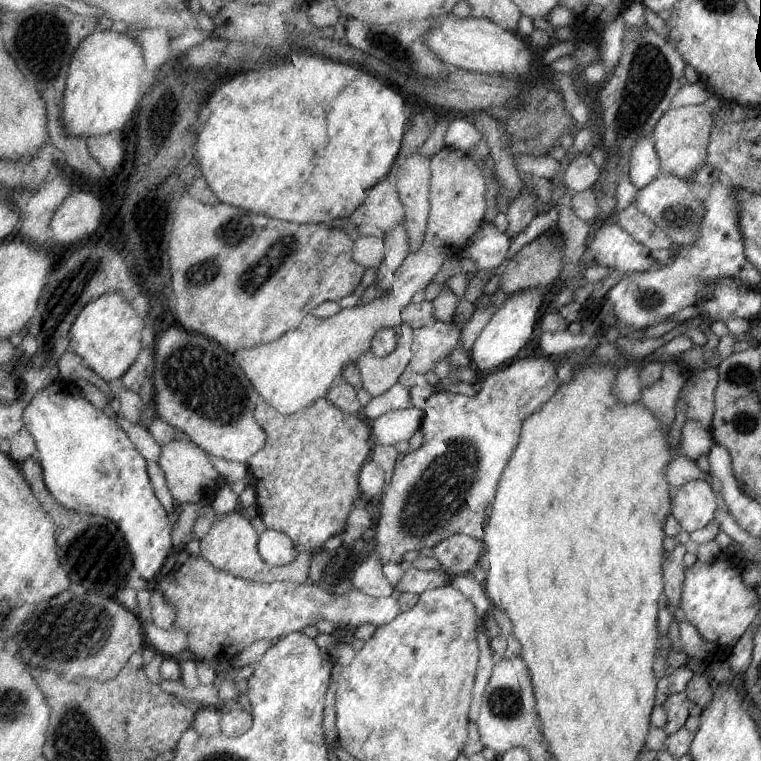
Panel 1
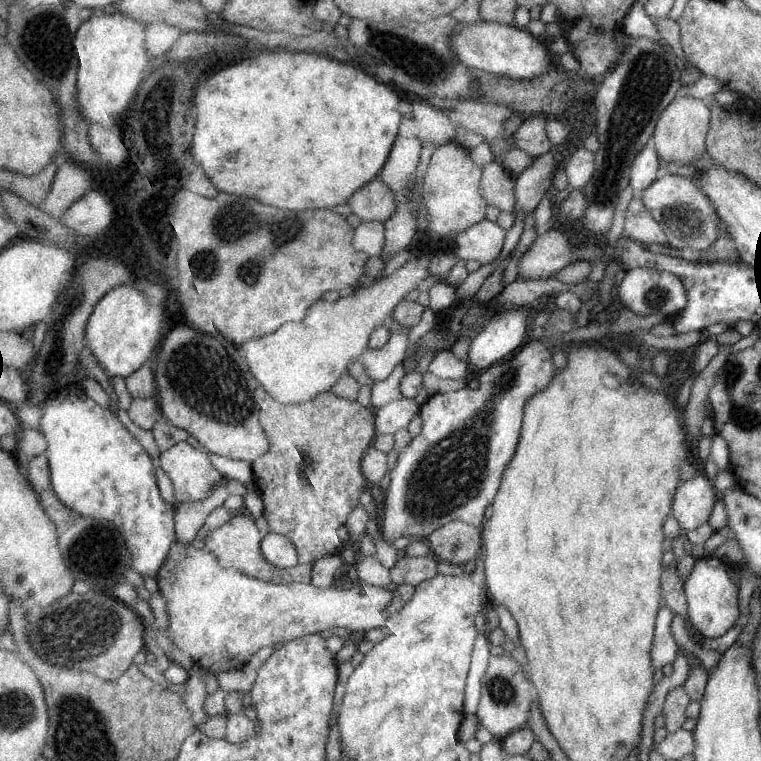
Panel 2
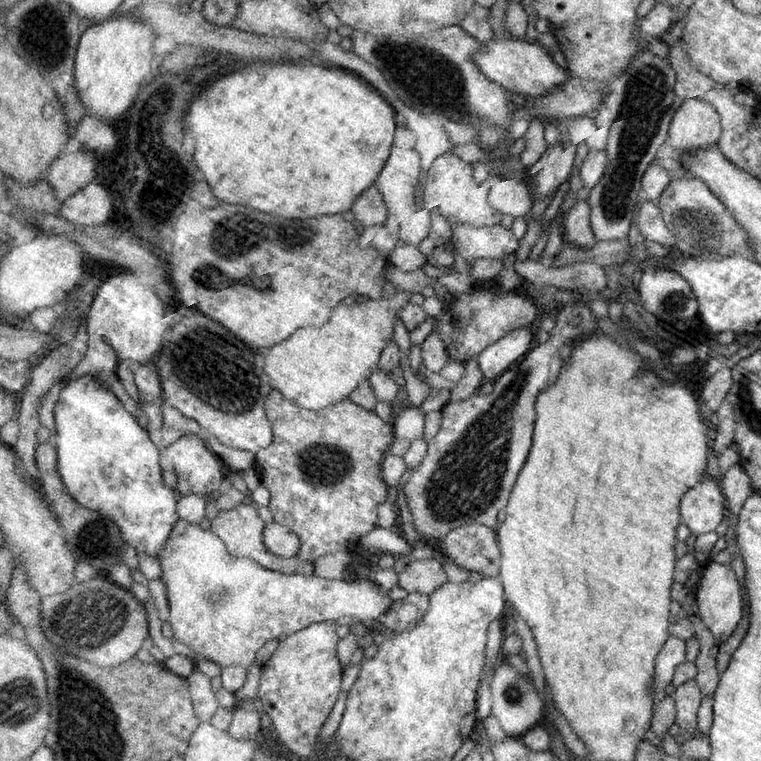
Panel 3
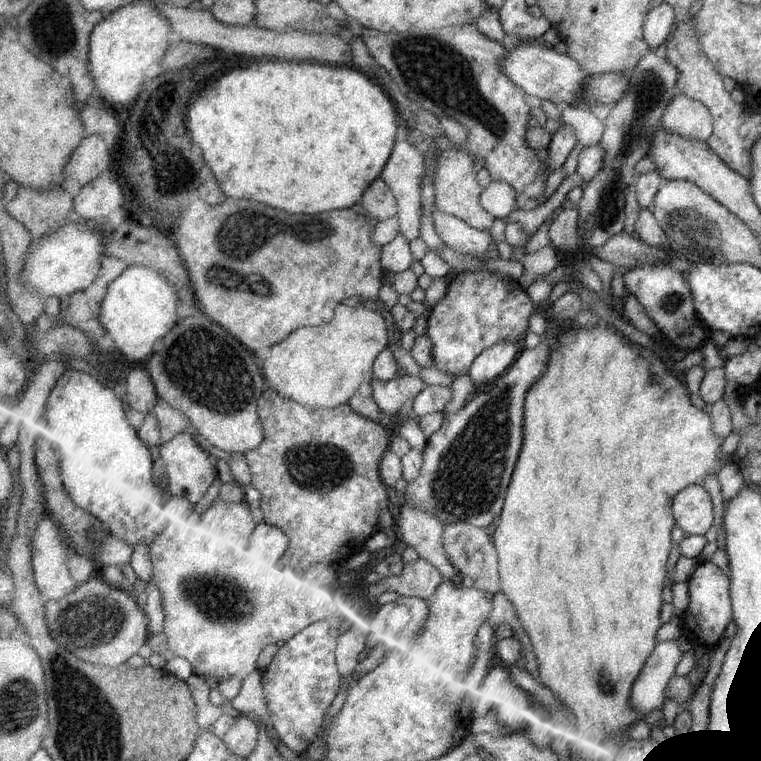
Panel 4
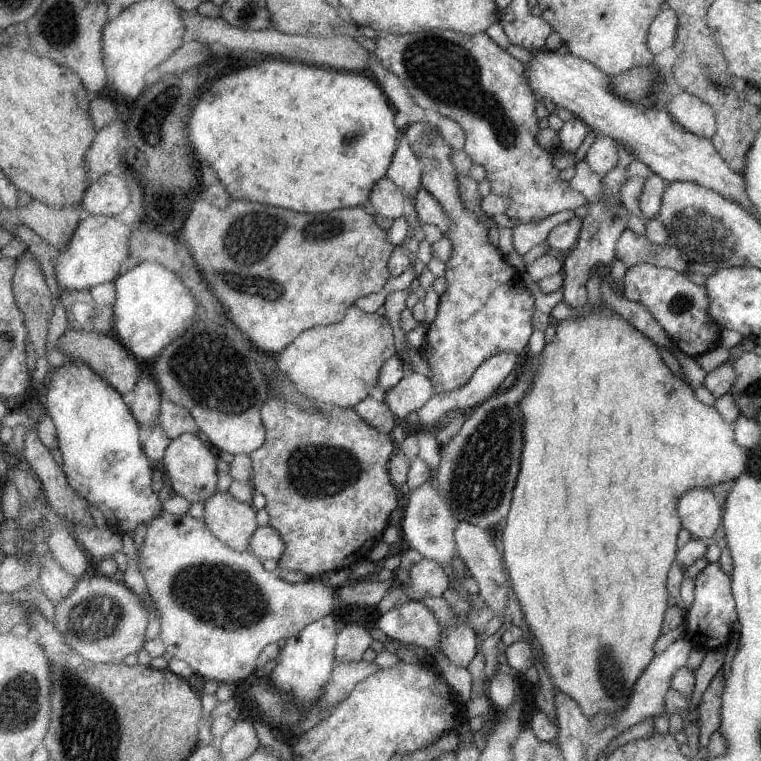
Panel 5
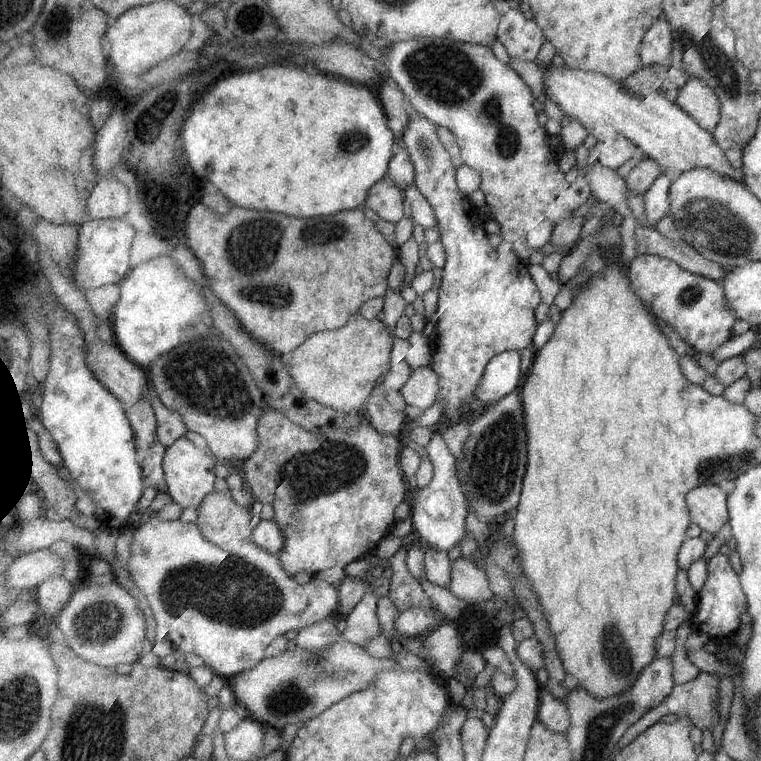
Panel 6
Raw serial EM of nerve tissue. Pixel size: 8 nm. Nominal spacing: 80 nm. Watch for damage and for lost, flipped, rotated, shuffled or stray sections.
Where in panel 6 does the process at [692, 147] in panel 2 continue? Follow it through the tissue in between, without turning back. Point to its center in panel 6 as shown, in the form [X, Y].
[695, 98]

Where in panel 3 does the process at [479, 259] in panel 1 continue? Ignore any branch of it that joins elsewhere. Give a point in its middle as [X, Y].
[473, 243]

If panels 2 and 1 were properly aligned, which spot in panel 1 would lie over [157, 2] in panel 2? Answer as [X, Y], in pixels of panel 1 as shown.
[163, 14]

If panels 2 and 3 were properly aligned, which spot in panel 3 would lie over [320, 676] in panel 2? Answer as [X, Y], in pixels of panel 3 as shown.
[322, 667]

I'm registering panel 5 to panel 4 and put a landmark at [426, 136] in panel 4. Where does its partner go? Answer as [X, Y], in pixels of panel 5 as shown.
[429, 138]

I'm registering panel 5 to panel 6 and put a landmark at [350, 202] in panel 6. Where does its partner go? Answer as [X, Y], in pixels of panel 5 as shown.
[355, 196]

